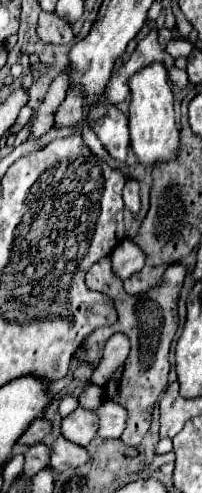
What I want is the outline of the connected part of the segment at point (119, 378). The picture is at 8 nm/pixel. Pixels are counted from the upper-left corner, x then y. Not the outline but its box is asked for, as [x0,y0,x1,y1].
[76,257,186,447]

